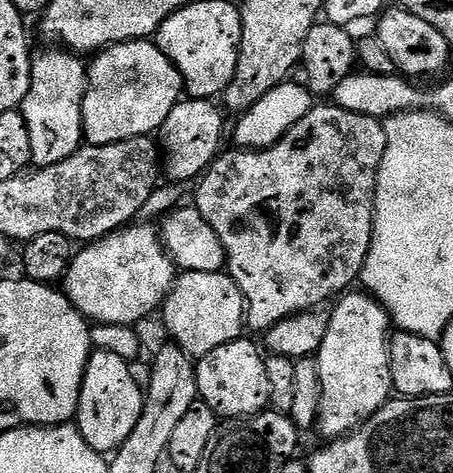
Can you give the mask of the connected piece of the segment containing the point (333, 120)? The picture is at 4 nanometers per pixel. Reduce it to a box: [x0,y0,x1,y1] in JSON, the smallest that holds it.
[193,104,387,332]

